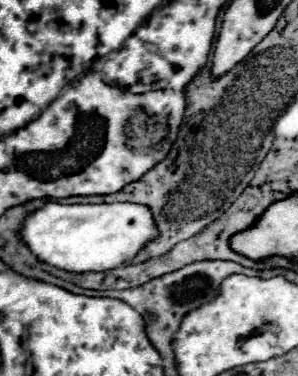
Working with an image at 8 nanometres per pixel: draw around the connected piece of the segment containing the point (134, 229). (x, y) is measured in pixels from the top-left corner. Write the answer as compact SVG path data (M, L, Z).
M46 202L24 218L18 236L40 262L70 272L104 272L132 260L144 244L158 236L158 230L150 210L142 204L114 202L64 206Z

